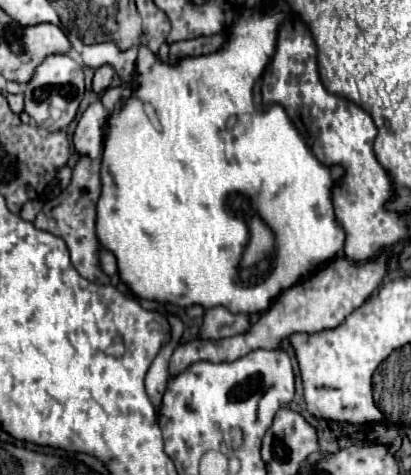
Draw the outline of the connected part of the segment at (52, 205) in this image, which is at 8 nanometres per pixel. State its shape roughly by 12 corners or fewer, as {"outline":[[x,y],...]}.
{"outline":[[80,156],[34,226],[64,238],[84,278],[110,284],[94,232],[100,158]]}

